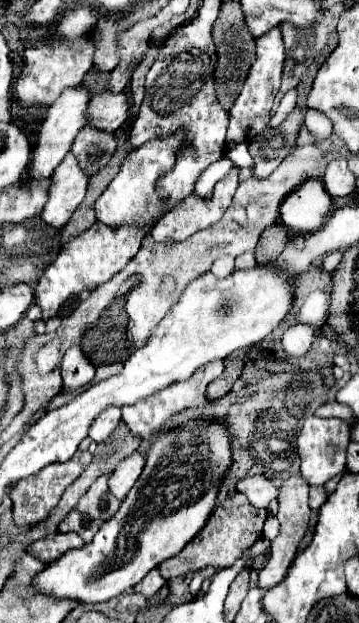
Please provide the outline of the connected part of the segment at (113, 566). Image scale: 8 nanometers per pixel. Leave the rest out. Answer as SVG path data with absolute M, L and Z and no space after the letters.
M187 420L181 428L171 430L169 434L161 434L151 444L147 464L135 486L129 490L127 498L121 502L117 514L101 526L93 542L75 550L67 550L57 560L49 562L39 574L35 574L31 578L29 590L49 598L77 600L81 604L101 604L121 596L137 582L141 582L149 570L159 566L163 560L179 554L183 546L205 526L215 506L219 478L223 478L223 470L227 470L229 464L231 452L227 430L223 430L223 426L219 426L217 422Z

